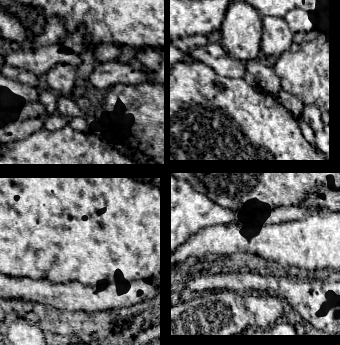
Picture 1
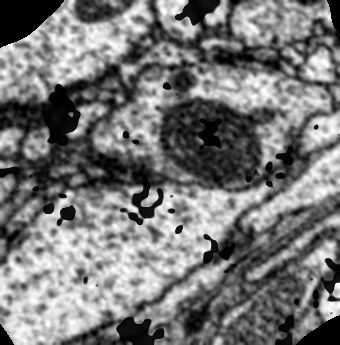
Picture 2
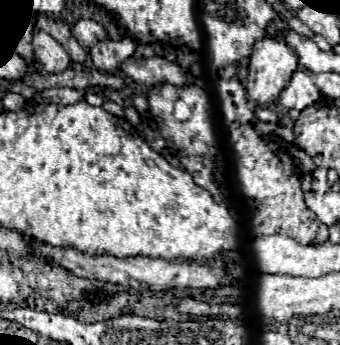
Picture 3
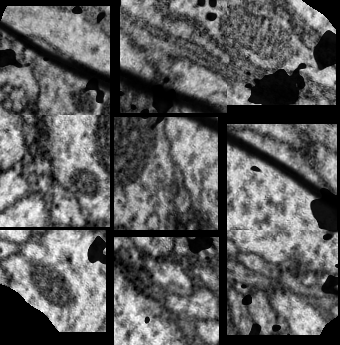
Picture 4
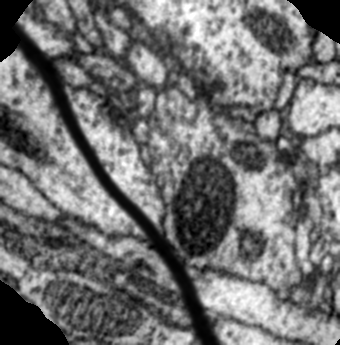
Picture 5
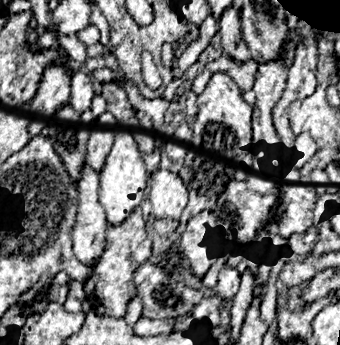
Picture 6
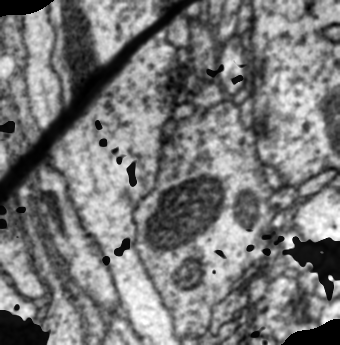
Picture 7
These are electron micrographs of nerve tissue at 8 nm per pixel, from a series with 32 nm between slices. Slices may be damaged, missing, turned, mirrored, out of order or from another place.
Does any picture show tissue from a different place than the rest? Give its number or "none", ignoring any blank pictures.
6

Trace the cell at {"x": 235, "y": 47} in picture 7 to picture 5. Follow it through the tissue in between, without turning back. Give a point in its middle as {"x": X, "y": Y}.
{"x": 150, "y": 69}

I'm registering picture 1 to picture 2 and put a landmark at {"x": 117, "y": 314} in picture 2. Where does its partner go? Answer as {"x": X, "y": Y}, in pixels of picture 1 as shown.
{"x": 49, "y": 277}

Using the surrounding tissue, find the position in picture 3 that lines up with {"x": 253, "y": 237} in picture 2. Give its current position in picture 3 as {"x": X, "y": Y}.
{"x": 220, "y": 274}

